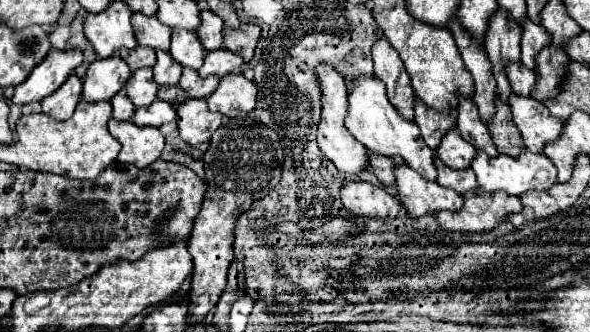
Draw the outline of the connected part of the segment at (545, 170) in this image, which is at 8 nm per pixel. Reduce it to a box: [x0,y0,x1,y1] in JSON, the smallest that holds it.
[471,149,557,195]

